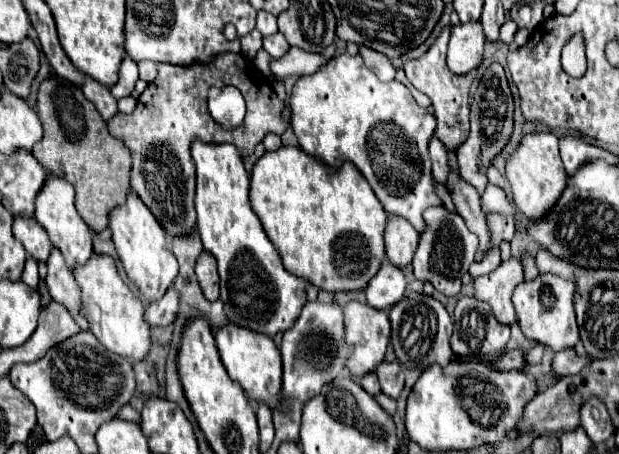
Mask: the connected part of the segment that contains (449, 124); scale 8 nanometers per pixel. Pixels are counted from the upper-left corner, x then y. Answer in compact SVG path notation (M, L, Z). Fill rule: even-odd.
M449 28L441 32L437 42L429 48L429 52L423 58L405 64L405 74L415 88L421 88L421 92L425 92L431 98L435 108L435 118L437 118L435 136L443 142L447 150L455 152L457 144L461 144L469 134L469 88L475 78L475 72L469 72L465 76L455 76L453 72L449 72L445 62L447 42L449 42Z

